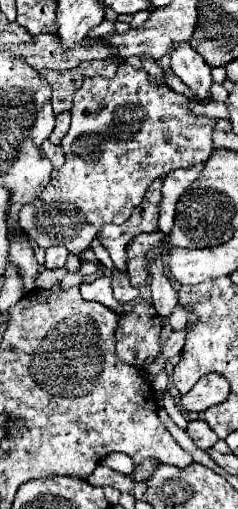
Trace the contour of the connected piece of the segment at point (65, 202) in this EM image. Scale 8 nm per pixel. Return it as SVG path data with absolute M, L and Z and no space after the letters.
M120 64L112 80L102 76L86 78L74 94L72 126L62 140L66 164L52 172L50 186L44 188L42 196L22 208L22 228L26 228L28 236L40 248L62 244L70 252L80 254L90 246L104 224L122 224L128 220L154 178L166 176L176 168L196 164L198 160L206 162L212 152L214 124L216 120L186 112L186 98L182 94L174 92L166 84L156 84L146 76L146 72L136 70L130 64Z

